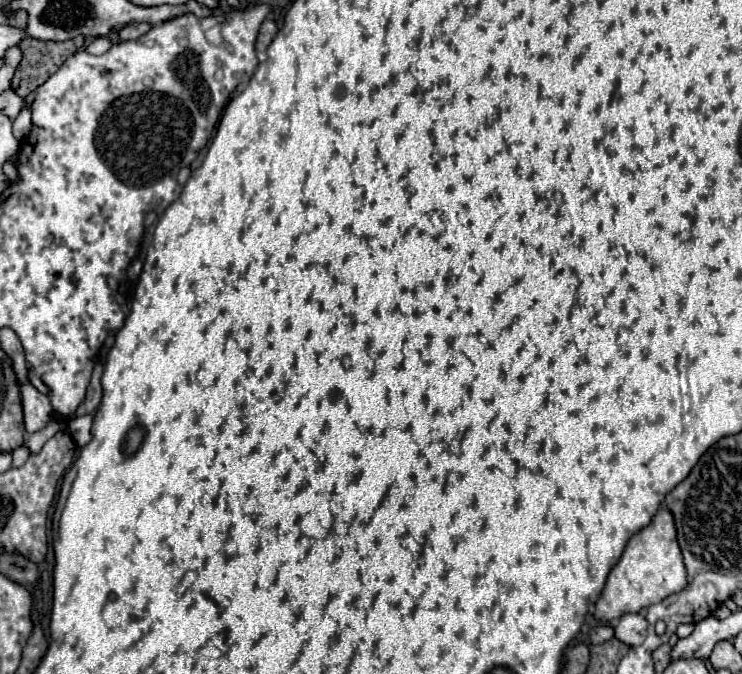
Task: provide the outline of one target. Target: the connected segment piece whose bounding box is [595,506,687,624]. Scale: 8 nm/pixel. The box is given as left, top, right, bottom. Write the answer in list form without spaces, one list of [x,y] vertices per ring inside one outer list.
[[[661,506],[651,524],[633,534],[627,542],[619,564],[611,570],[601,598],[595,604],[595,618],[609,624],[611,620],[619,620],[623,614],[637,614],[643,608],[659,604],[667,596],[681,592],[685,584],[685,566],[677,546],[677,534],[673,530],[673,516],[665,510],[665,506]]]

